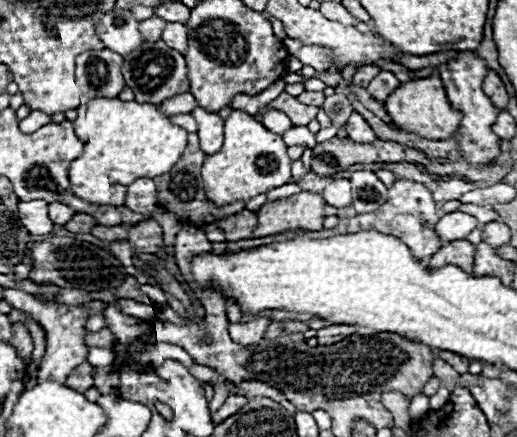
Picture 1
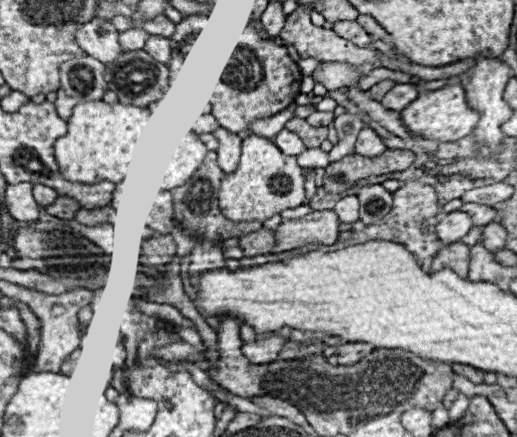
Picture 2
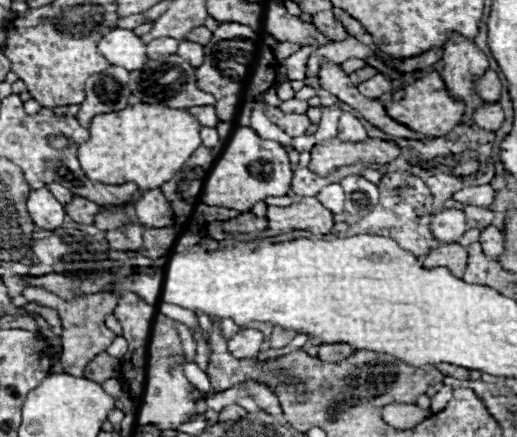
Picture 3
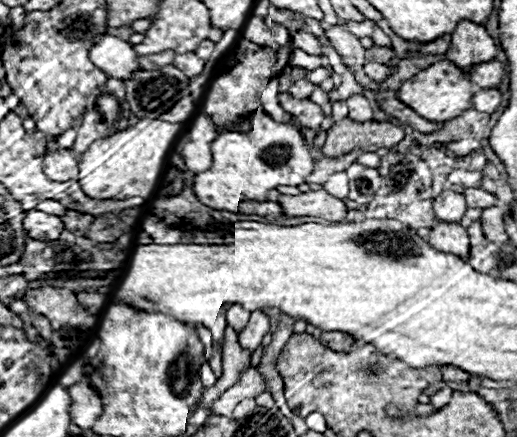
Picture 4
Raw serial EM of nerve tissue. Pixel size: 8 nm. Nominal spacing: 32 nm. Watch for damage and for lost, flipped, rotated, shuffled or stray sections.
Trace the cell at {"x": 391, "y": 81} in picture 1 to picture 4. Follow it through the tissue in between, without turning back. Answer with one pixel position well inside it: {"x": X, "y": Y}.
{"x": 376, "y": 72}

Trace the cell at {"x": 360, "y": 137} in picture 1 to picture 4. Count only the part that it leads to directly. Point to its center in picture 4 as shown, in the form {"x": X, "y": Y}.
{"x": 359, "y": 109}

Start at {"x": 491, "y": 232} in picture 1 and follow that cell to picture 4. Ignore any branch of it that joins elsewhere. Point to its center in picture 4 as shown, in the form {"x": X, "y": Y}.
{"x": 493, "y": 223}

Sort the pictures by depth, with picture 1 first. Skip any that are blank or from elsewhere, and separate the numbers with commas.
1, 2, 3, 4

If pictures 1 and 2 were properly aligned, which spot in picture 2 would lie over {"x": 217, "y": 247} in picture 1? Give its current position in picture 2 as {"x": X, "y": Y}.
{"x": 232, "y": 266}

